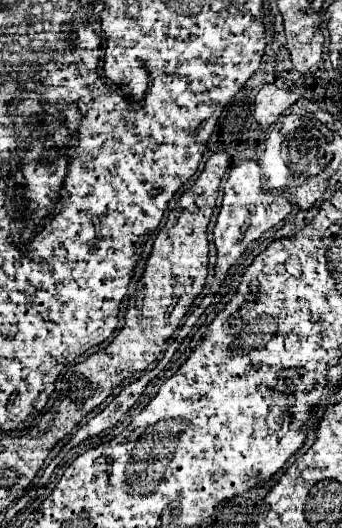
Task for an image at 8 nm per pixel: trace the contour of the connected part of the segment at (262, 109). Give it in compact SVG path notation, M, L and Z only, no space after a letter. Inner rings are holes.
M266 83L256 95L254 119L260 123L260 127L268 127L278 119L278 115L284 115L296 101L298 95L282 91L272 83Z

